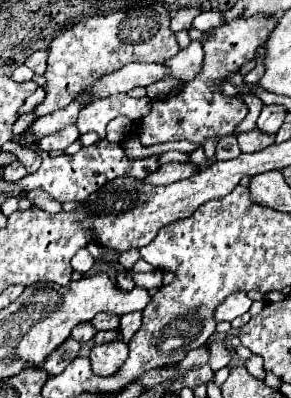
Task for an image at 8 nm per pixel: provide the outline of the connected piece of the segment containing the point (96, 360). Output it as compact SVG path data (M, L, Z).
M121 340L93 346L93 350L89 354L93 374L97 374L97 376L115 374L115 370L119 370L123 366L123 362L127 360L127 354L129 354L129 346Z

